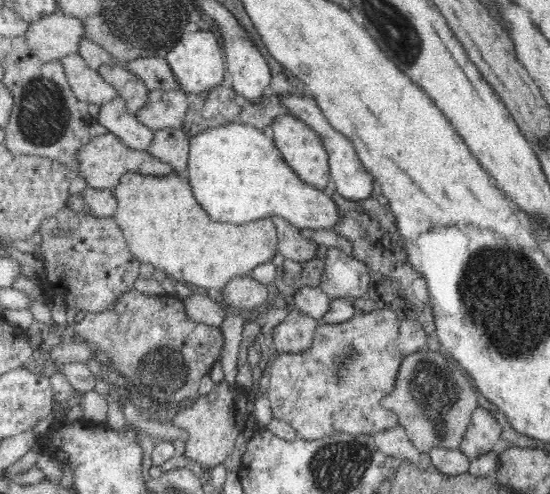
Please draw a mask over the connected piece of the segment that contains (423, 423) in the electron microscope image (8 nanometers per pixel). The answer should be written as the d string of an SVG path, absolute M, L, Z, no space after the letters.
M416 351L402 359L393 391L381 399L382 406L397 415L398 423L405 428L412 444L421 452L428 453L432 447L458 449L470 424L472 413L478 408L477 389L461 366L455 367L448 356L435 354L433 351Z

